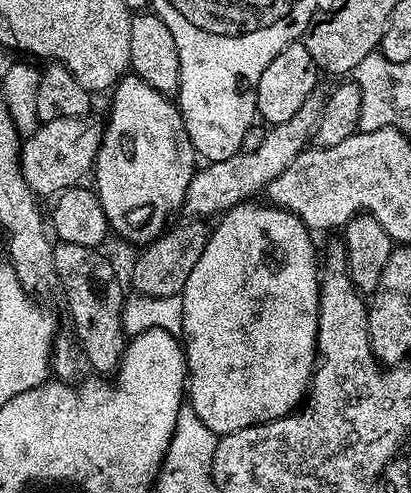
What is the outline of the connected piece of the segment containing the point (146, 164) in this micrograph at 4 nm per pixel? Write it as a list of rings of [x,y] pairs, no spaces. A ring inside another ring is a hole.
[[[126,75],[113,86],[111,96],[113,106],[109,109],[109,122],[106,120],[103,125],[101,146],[91,177],[97,180],[95,192],[99,203],[103,203],[110,230],[134,241],[137,247],[144,247],[165,232],[170,224],[169,216],[184,206],[187,187],[199,168],[199,158],[185,131],[180,108],[166,94],[151,87],[151,83]]]

